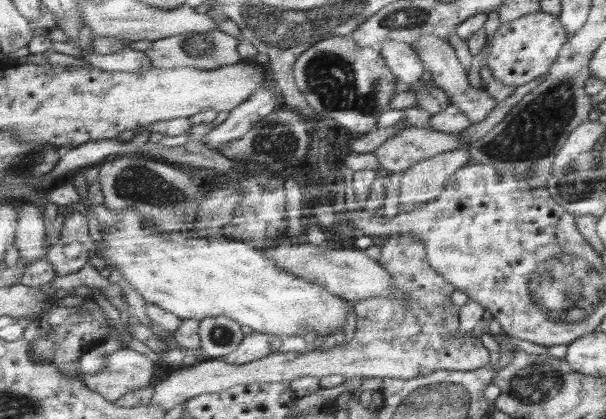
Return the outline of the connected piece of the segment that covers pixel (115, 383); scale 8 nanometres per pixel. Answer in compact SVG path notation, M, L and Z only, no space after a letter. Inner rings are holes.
M124 347L115 353L101 357L104 366L93 375L82 374L88 389L97 389L110 402L119 400L127 393L149 387L153 379L153 363L147 355Z

